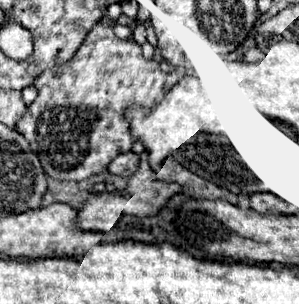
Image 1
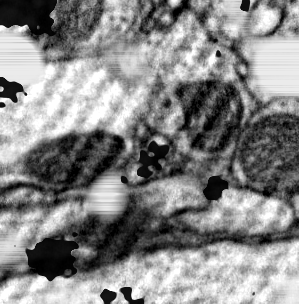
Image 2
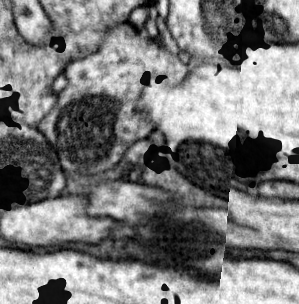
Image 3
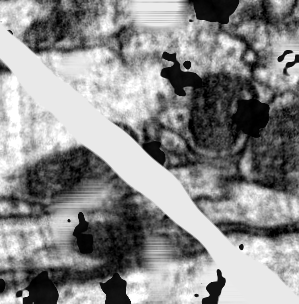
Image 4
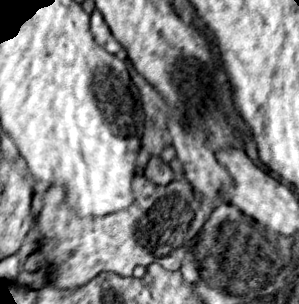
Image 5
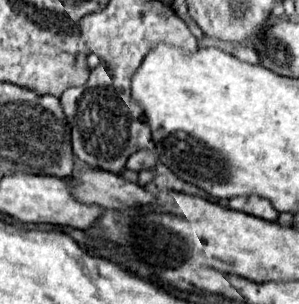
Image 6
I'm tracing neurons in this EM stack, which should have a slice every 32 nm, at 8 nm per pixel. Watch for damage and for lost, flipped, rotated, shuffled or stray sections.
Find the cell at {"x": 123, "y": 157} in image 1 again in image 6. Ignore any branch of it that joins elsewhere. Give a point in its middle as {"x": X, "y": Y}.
{"x": 143, "y": 160}

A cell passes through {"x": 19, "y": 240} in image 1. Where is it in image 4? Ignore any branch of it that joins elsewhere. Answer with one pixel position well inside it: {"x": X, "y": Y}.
{"x": 256, "y": 206}

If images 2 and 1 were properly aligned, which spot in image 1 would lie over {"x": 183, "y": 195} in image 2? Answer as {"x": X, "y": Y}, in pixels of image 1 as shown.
{"x": 96, "y": 215}

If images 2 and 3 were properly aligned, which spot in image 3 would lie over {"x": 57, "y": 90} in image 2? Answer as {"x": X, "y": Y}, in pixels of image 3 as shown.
{"x": 246, "y": 78}

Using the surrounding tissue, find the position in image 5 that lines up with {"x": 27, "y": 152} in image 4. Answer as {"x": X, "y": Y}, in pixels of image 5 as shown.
{"x": 72, "y": 79}

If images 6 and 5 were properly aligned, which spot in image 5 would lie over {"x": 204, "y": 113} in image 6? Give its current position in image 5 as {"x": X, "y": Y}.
{"x": 82, "y": 130}

